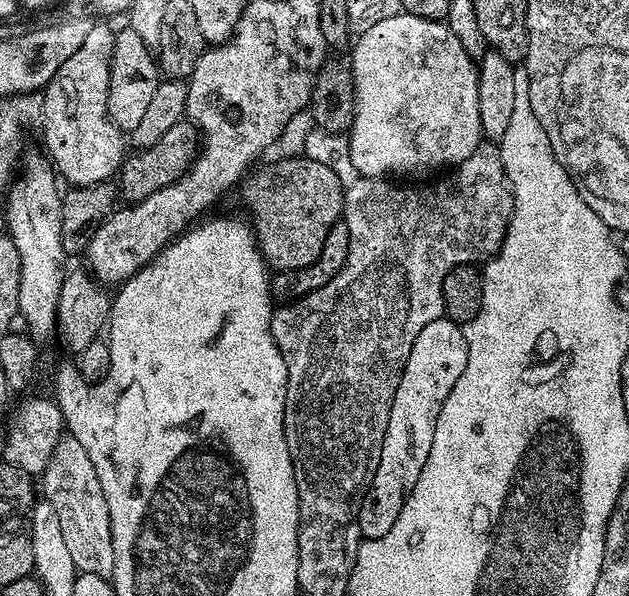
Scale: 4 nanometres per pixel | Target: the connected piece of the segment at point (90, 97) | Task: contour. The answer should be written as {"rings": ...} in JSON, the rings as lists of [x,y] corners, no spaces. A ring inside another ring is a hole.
{"rings":[[[95,22],[88,29],[88,37],[84,37],[80,49],[76,49],[76,53],[72,53],[72,57],[68,57],[60,69],[56,69],[40,95],[40,124],[42,139],[46,142],[45,154],[55,172],[63,180],[66,178],[67,184],[76,187],[113,180],[124,162],[124,135],[110,120],[108,113],[110,62],[115,32],[109,31],[102,23],[105,22]]]}

